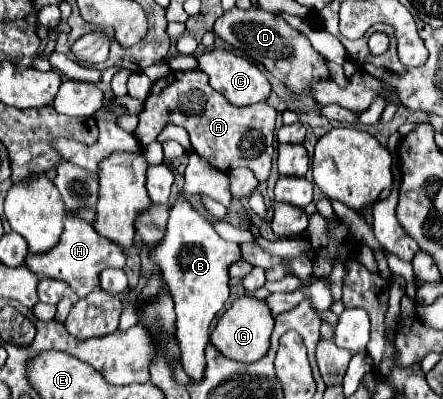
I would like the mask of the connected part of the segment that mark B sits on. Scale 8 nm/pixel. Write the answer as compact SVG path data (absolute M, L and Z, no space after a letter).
M178 201L170 211L166 237L150 251L150 259L160 267L176 303L176 337L180 343L182 367L186 375L190 375L192 383L200 383L206 367L204 349L210 341L208 329L212 319L224 309L224 303L230 297L228 269L240 259L240 247L236 243L224 241L214 231L212 223L196 213L188 201Z

